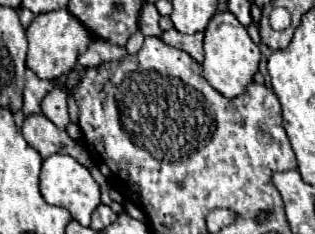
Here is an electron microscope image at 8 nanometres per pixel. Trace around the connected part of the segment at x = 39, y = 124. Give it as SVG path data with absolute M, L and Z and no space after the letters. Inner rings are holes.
M28 116L22 126L22 136L42 158L52 154L68 154L86 168L92 166L92 158L84 146L74 142L64 130L58 130L46 116Z

